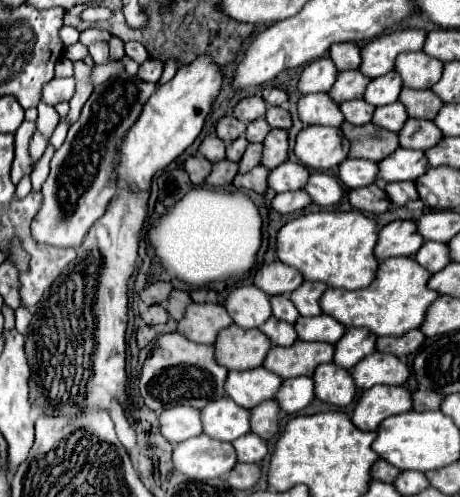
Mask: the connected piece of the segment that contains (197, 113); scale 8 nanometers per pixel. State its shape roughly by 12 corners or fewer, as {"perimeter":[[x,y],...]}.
{"perimeter":[[208,57],[158,85],[120,145],[120,185],[150,189],[200,135],[224,73]]}

